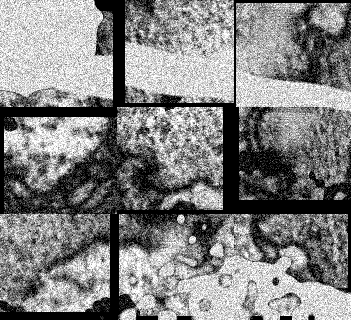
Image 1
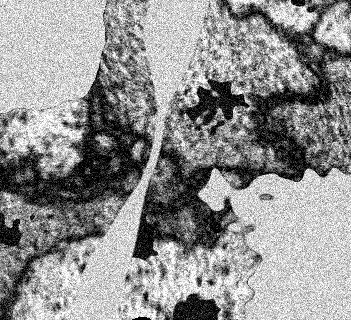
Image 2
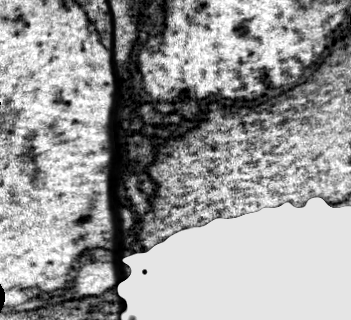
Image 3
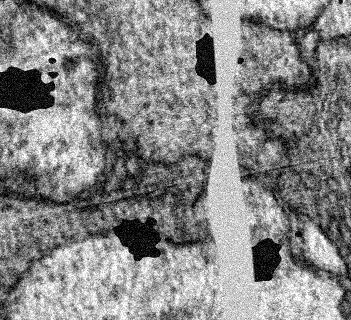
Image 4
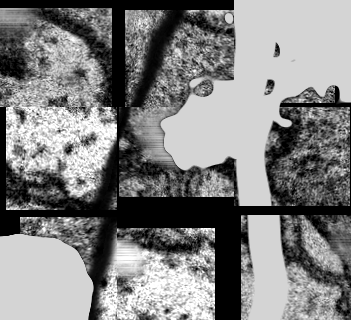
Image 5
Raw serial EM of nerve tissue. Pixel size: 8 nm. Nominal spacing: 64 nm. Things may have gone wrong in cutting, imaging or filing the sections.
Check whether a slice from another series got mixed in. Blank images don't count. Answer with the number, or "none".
none

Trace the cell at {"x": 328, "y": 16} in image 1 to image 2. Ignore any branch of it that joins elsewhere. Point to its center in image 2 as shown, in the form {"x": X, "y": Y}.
{"x": 335, "y": 30}

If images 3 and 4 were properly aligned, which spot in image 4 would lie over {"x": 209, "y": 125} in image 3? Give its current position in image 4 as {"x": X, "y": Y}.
{"x": 121, "y": 112}

